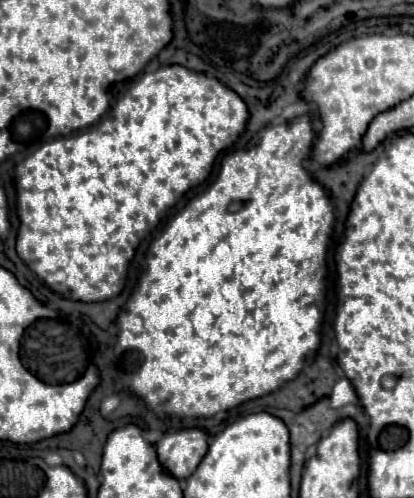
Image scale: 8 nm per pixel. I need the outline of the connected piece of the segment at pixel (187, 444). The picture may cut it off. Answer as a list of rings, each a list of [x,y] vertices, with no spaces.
[[[181,429],[157,441],[157,455],[163,467],[177,479],[187,479],[207,453],[207,433],[203,429]]]

